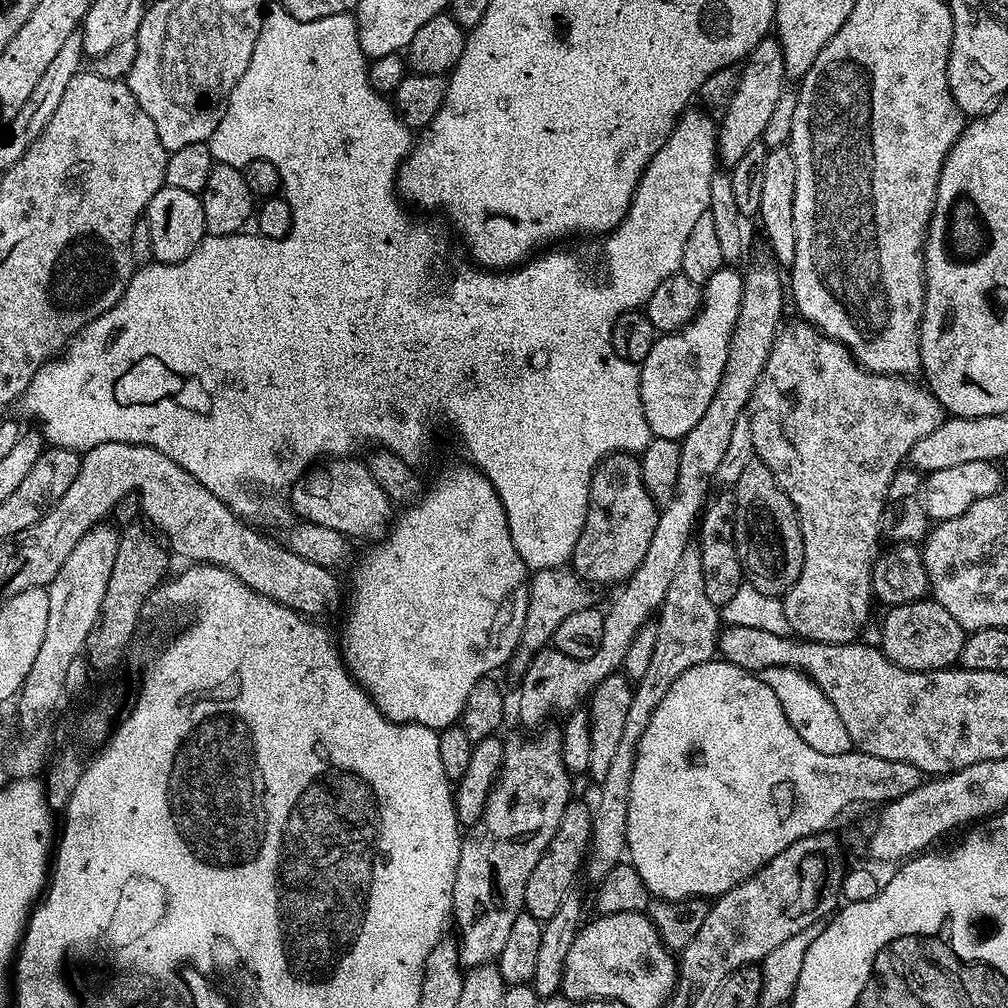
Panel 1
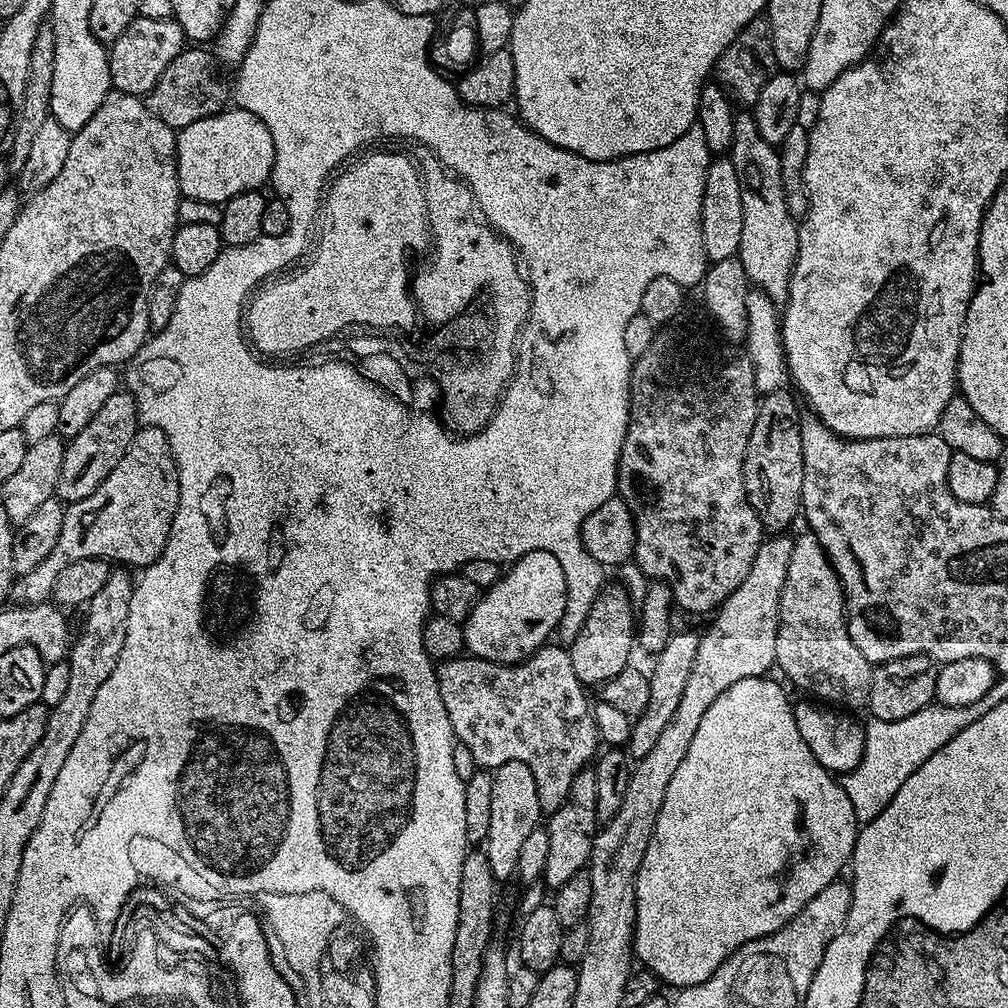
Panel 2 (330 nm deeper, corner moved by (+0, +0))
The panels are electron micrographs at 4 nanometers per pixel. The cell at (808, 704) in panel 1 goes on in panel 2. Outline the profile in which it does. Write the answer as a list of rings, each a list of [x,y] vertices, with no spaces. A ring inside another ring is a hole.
[[[984,700],[984,704],[970,702],[970,705],[972,708],[945,708],[944,705],[933,702],[918,710],[918,714],[910,714],[910,718],[898,718],[894,722],[869,719],[868,724],[863,725],[862,758],[858,766],[854,766],[854,770],[839,777],[840,785],[846,790],[846,798],[850,798],[850,806],[854,806],[854,814],[861,825],[878,818],[878,814],[882,814],[882,810],[890,806],[894,794],[902,790],[902,782],[906,782],[906,778],[910,778],[910,774],[914,774],[914,770],[918,770],[918,766],[922,766],[922,762],[930,758],[930,754],[942,750],[942,746],[946,746],[946,742],[950,742],[954,734],[970,726],[970,722],[978,722],[978,718],[994,710],[988,700]]]

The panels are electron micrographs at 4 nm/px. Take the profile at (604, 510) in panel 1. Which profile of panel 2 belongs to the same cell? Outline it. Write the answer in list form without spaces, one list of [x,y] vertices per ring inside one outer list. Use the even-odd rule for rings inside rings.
[[[620,582],[605,583],[594,599],[590,614],[586,614],[586,622],[582,622],[582,630],[567,645],[570,663],[574,665],[574,674],[578,674],[580,683],[585,686],[601,686],[630,664],[633,659],[632,644],[638,640],[638,616],[634,611],[634,601],[627,589]]]

